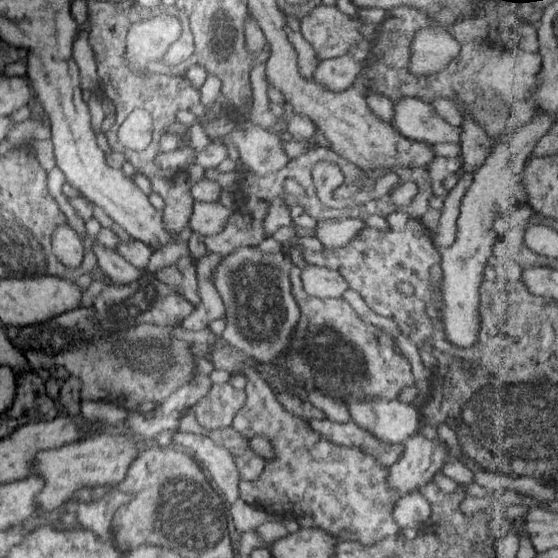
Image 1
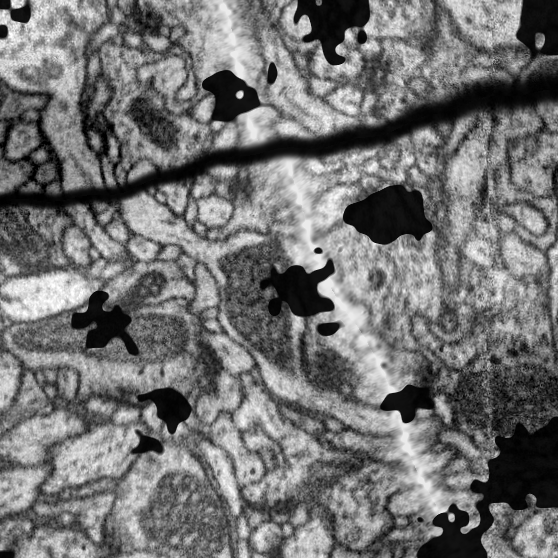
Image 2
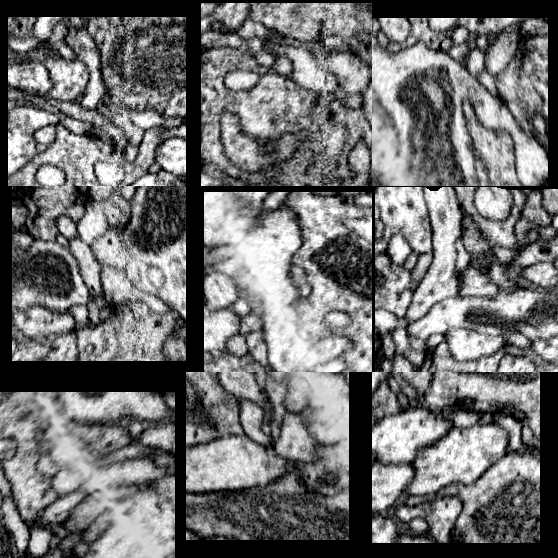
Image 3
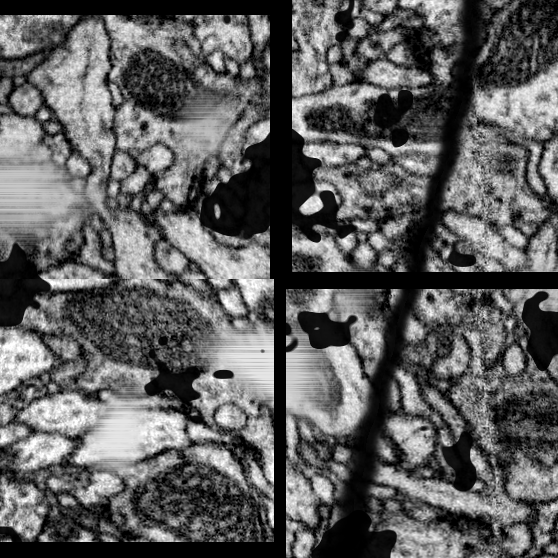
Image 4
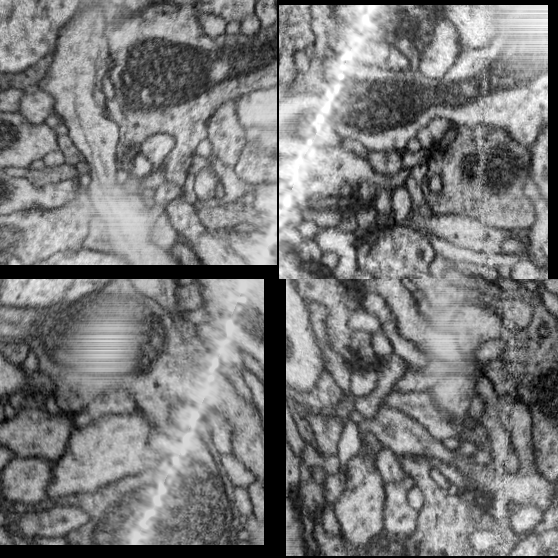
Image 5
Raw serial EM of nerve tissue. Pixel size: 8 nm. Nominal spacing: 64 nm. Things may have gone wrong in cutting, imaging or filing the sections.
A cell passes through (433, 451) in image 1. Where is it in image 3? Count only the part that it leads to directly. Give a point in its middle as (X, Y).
(71, 76)

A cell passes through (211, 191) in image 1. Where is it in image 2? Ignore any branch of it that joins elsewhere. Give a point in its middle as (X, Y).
(203, 187)

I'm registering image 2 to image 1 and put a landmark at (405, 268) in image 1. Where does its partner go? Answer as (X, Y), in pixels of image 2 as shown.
(396, 247)

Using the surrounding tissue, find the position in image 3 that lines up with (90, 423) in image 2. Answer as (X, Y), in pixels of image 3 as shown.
(442, 426)

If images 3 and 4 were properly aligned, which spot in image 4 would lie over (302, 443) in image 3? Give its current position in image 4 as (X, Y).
(138, 271)

